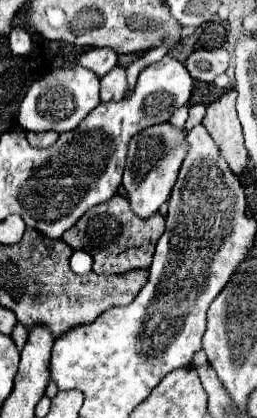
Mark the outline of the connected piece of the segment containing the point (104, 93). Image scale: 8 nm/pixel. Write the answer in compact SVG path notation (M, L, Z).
M116 66L114 70L110 70L102 80L102 88L100 88L100 100L102 102L118 102L126 96L128 84L126 84L126 68Z

